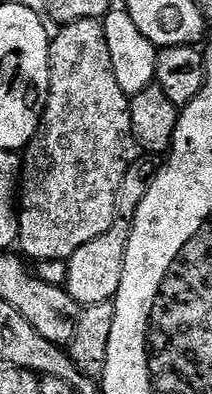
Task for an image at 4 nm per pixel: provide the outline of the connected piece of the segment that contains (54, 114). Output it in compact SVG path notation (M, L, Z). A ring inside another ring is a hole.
M70 23L62 26L49 47L49 92L43 95L38 129L29 146L24 148L25 160L19 163L16 246L21 247L20 254L26 260L68 261L83 245L107 234L115 223L117 190L127 166L127 97L111 78L102 28L89 26L93 25Z

